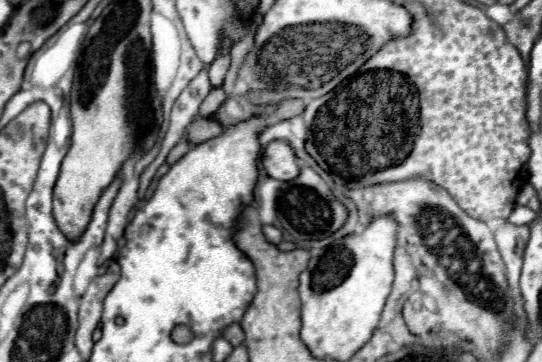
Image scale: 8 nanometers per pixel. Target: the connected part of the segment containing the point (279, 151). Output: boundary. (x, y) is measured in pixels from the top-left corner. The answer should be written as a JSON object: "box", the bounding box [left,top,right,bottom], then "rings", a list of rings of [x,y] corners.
{"box":[262,140,298,180],"rings":[[[274,140],[264,148],[262,166],[274,180],[294,180],[298,176],[298,160],[288,142]]]}

